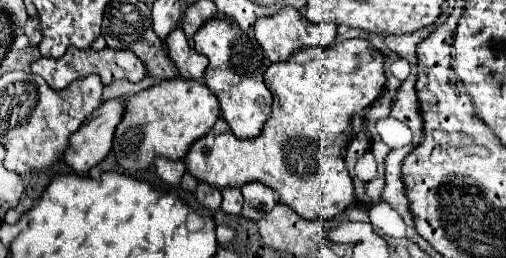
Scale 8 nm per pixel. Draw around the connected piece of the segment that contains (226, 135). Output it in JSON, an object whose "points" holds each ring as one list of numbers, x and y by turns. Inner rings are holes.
{"points":[[348,39,334,43,332,47,310,47,298,51,290,63,270,65,264,73,264,81,274,93,272,115,264,125,264,131,256,139,236,139,224,119,218,119,212,131,198,139,188,155,186,169,202,183,216,189,238,187,242,189,248,181,258,181,268,185,280,195,280,201,294,209,304,219,334,219,354,205,354,183,348,175,344,163,326,161,324,149,338,143,352,119,364,117,364,111,382,95,384,91,384,55,376,51,368,39]]}

